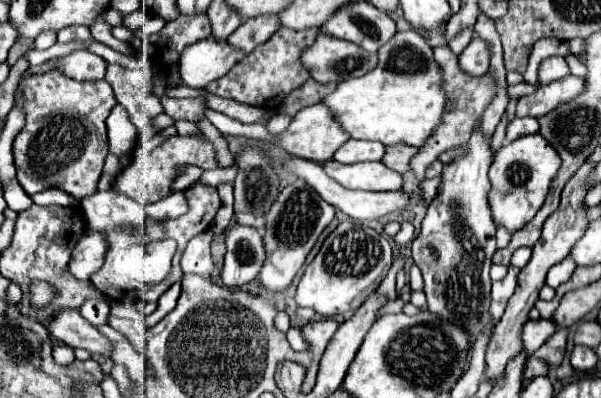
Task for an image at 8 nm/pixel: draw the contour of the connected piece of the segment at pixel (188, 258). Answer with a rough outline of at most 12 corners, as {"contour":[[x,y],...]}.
{"contour":[[211,229],[190,240],[182,254],[184,272],[210,278]]}

